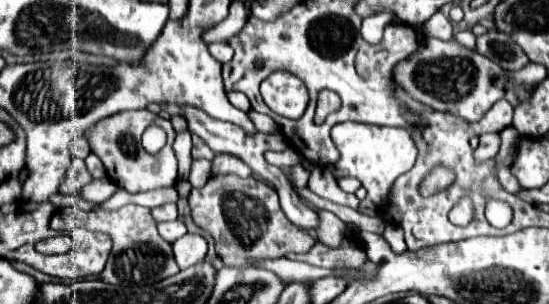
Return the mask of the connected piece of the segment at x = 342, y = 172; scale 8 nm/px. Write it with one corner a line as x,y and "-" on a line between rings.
345,121
331,129
331,139
335,141
341,159
333,167
333,175
337,177
357,177
361,185
367,189
367,197
361,201
361,209
377,209
385,203
387,191
391,187
391,181
395,181
399,175
409,171
415,163
415,143
408,131
369,123
355,123

